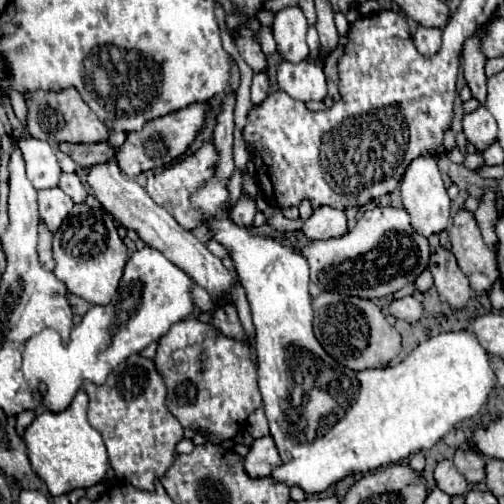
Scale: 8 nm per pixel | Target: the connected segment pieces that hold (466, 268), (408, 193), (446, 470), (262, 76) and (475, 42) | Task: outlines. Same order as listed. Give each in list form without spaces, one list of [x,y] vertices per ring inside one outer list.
[[[459,210],[453,218],[453,226],[449,230],[451,252],[455,254],[459,268],[471,282],[471,290],[481,294],[489,292],[499,278],[495,252],[487,248],[483,242],[481,230],[475,222],[473,212]]]
[[[419,156],[417,160],[411,162],[411,166],[407,168],[403,180],[401,180],[401,198],[403,198],[403,206],[411,216],[411,226],[415,228],[415,232],[423,234],[423,236],[431,236],[431,234],[439,234],[441,230],[445,230],[449,226],[449,218],[451,218],[451,202],[447,196],[447,190],[443,186],[443,178],[437,166],[439,158],[437,156]]]
[[[441,460],[437,464],[437,468],[435,468],[435,482],[437,482],[437,488],[447,492],[449,496],[461,496],[469,488],[465,476],[453,466],[451,460]]]
[[[261,70],[253,74],[253,84],[251,84],[251,102],[261,104],[267,98],[269,90],[269,72]]]
[[[485,28],[481,30],[481,34],[469,38],[465,42],[465,50],[463,50],[463,60],[465,60],[463,74],[465,74],[465,82],[471,88],[473,98],[479,100],[479,104],[483,104],[485,96],[487,96],[487,90],[485,90],[485,72],[483,72],[483,66],[485,66],[487,58],[479,50],[483,32],[485,32]]]

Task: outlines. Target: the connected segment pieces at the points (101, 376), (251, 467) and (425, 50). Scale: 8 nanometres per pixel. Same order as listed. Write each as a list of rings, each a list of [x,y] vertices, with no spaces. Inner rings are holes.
[[[137,250],[123,272],[119,292],[107,306],[93,306],[71,330],[71,342],[65,344],[61,334],[45,328],[27,340],[23,350],[23,376],[27,384],[37,392],[39,384],[45,384],[43,404],[49,412],[63,412],[79,392],[85,380],[93,384],[105,384],[109,370],[119,366],[131,354],[141,352],[151,342],[159,340],[173,322],[187,318],[193,312],[193,300],[189,294],[191,278],[169,262],[159,250]]]
[[[265,436],[265,438],[259,438],[251,444],[249,448],[249,454],[243,458],[243,466],[245,466],[245,472],[251,476],[251,478],[265,478],[271,474],[271,470],[275,466],[281,464],[281,458],[279,458],[279,452],[275,448],[275,442],[271,436]]]
[[[419,26],[415,36],[413,36],[413,42],[423,56],[433,56],[441,46],[441,30]]]

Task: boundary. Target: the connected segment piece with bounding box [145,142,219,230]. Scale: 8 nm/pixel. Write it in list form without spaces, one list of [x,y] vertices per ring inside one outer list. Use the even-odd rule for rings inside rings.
[[[203,142],[203,146],[195,154],[179,160],[175,166],[171,166],[171,168],[159,172],[159,174],[151,174],[147,178],[145,190],[147,190],[147,194],[159,206],[163,206],[167,212],[171,212],[171,216],[183,228],[195,230],[197,226],[205,224],[205,216],[203,216],[203,210],[201,208],[191,206],[191,192],[199,192],[199,188],[203,188],[203,184],[207,184],[207,180],[211,176],[215,176],[215,164],[219,164],[219,152],[217,152],[215,144],[213,142]]]

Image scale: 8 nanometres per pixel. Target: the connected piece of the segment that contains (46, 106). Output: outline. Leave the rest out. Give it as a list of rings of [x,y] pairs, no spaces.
[[[67,88],[63,92],[33,92],[27,98],[27,132],[33,138],[49,140],[49,142],[73,142],[73,144],[97,144],[109,138],[109,128],[91,112],[91,108],[83,102],[75,88]]]

